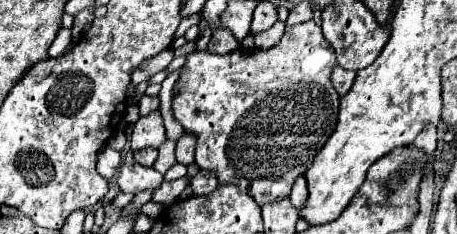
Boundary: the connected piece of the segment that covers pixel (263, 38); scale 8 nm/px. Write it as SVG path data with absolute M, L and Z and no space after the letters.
M278 21L267 31L258 34L256 38L255 33L253 33L254 42L257 46L256 48L268 49L271 48L273 45L277 44L283 35L284 28L285 23Z

